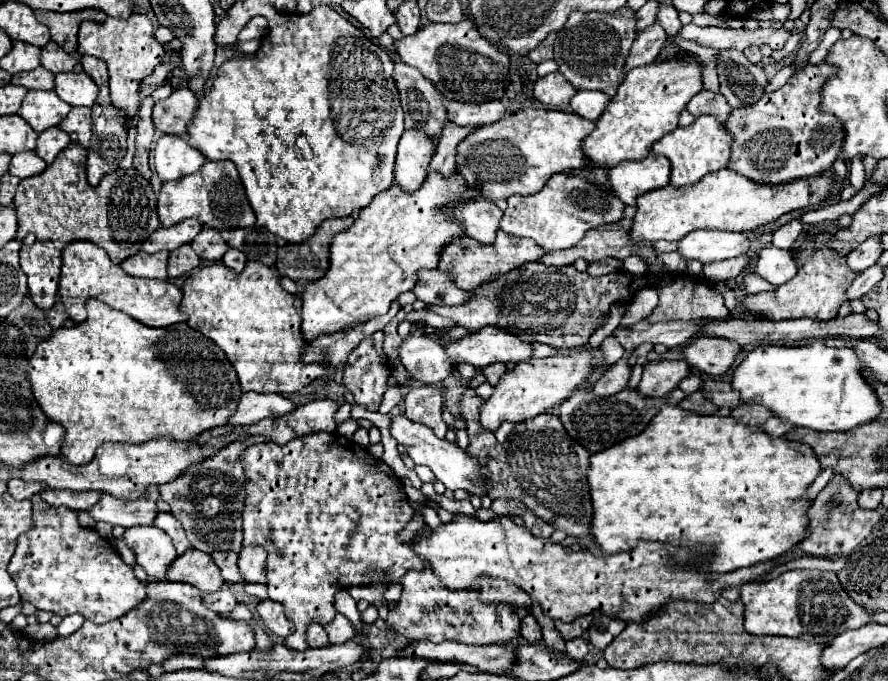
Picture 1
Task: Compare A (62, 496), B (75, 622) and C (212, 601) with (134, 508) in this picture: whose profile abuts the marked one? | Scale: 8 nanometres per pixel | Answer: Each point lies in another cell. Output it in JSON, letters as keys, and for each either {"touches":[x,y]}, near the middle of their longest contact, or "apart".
{"A":{"touches":[95,503]},"B":"apart","C":"apart"}

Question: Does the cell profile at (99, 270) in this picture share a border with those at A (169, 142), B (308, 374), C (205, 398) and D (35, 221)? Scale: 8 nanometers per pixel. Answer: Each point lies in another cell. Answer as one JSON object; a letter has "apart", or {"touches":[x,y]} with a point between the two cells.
{"A":"apart","B":{"touches":[179,303]},"C":{"touches":[124,313]},"D":{"touches":[74,241]}}

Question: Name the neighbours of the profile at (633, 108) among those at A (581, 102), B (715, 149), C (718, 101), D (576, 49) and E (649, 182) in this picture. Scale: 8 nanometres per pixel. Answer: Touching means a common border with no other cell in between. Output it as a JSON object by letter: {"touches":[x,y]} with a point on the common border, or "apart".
{"A":{"touches":[603,109]},"B":{"touches":[662,137]},"C":{"touches":[692,97]},"D":{"touches":[618,86]},"E":{"touches":[628,161]}}

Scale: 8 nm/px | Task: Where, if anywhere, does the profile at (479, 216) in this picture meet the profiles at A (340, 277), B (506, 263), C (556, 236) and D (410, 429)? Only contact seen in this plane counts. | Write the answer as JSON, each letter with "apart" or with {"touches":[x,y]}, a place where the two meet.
{"A":{"touches":[450,204]},"B":{"touches":[481,241]},"C":{"touches":[500,220]},"D":"apart"}

